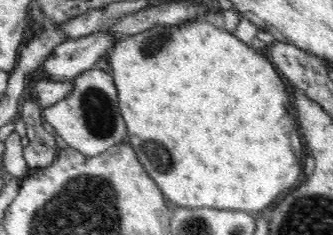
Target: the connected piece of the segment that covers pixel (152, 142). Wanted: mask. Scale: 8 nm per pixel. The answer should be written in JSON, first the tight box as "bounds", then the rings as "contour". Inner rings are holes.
{"bounds":[107,20,304,217],"contour":[[[191,20],[181,26],[154,27],[151,31],[139,32],[138,35],[128,35],[119,38],[115,47],[107,54],[110,62],[109,71],[119,92],[119,109],[123,120],[127,124],[127,134],[135,153],[148,175],[159,185],[163,196],[171,205],[185,208],[217,208],[225,210],[245,211],[256,217],[265,208],[271,208],[279,198],[283,198],[289,190],[297,188],[304,178],[303,144],[299,125],[295,119],[295,106],[290,105],[287,88],[281,76],[275,71],[273,63],[267,61],[261,53],[249,48],[247,44],[237,39],[233,33],[218,29],[203,20]]]}

